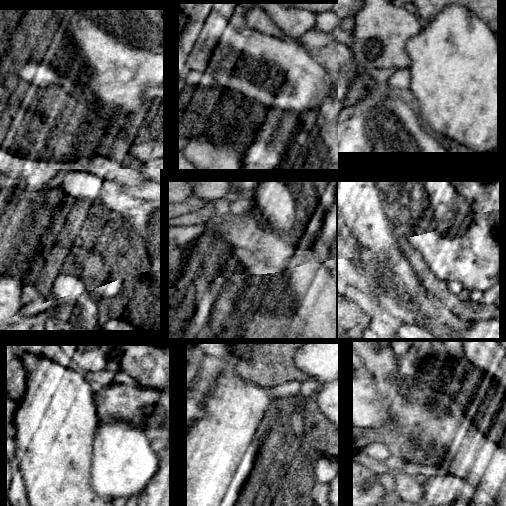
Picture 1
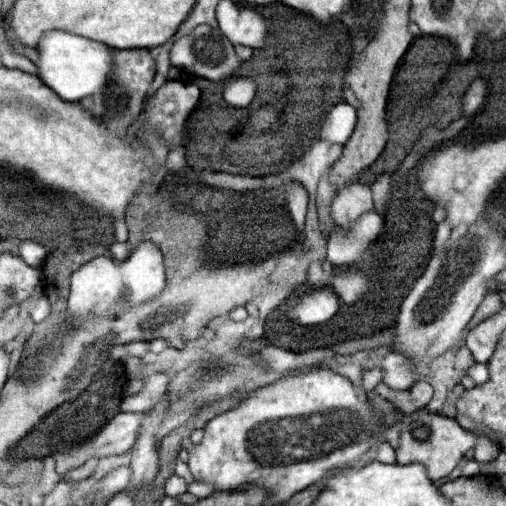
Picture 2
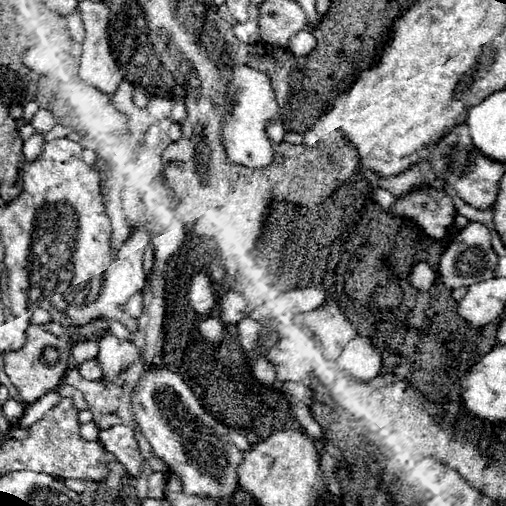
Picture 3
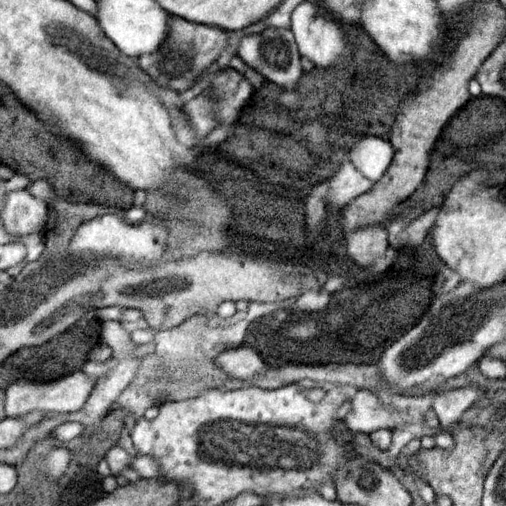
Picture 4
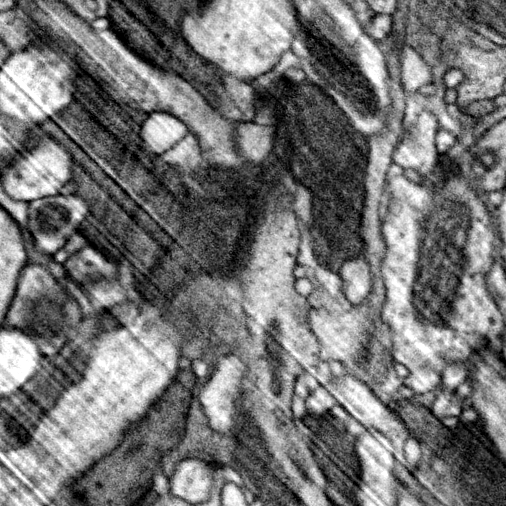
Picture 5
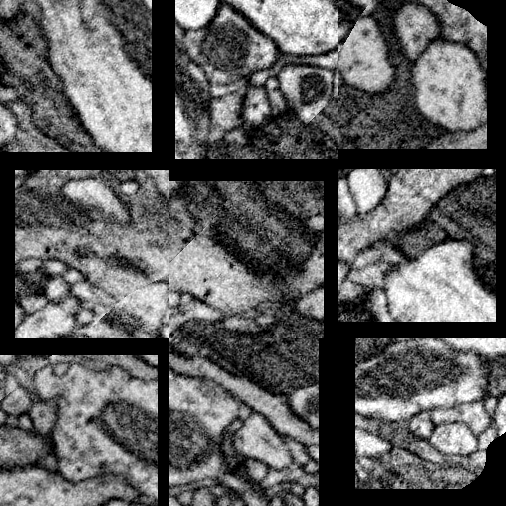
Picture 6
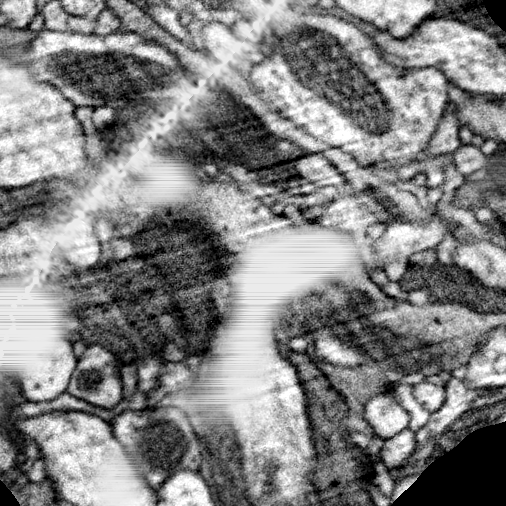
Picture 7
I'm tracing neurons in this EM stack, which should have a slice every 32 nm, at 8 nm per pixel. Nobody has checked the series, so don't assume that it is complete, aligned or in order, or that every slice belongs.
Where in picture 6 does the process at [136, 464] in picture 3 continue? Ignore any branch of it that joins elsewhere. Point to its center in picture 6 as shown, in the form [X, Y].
[364, 443]

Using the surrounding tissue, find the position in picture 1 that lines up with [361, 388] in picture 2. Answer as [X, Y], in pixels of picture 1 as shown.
[340, 113]

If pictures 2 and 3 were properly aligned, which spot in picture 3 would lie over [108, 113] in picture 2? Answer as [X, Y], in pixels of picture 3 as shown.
[444, 145]

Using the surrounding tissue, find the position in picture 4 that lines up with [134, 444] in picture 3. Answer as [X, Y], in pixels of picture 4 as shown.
[452, 393]

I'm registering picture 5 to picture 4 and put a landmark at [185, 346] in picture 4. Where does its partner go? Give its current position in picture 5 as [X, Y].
[336, 331]

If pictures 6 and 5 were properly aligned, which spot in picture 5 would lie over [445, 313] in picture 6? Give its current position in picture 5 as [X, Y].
[253, 16]

